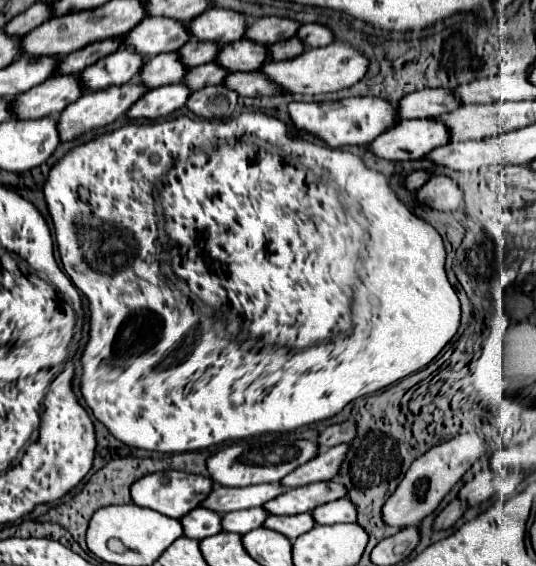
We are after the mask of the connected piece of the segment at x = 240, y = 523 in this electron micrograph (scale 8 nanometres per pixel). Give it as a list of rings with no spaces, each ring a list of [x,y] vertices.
[[[249,508],[241,512],[227,512],[221,518],[221,530],[223,532],[235,532],[235,534],[245,534],[255,528],[259,528],[265,522],[267,512],[263,508]]]

